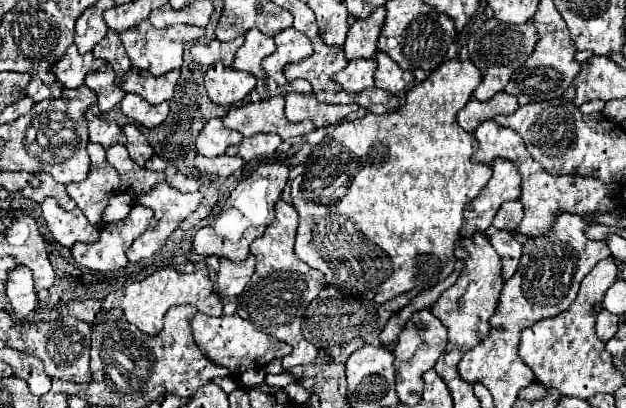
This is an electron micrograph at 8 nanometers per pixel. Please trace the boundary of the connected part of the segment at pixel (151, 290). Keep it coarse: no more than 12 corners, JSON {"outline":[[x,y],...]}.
{"outline":[[171,267],[117,285],[103,299],[121,307],[145,335],[159,333],[165,311],[195,305],[223,315],[207,269]]}

